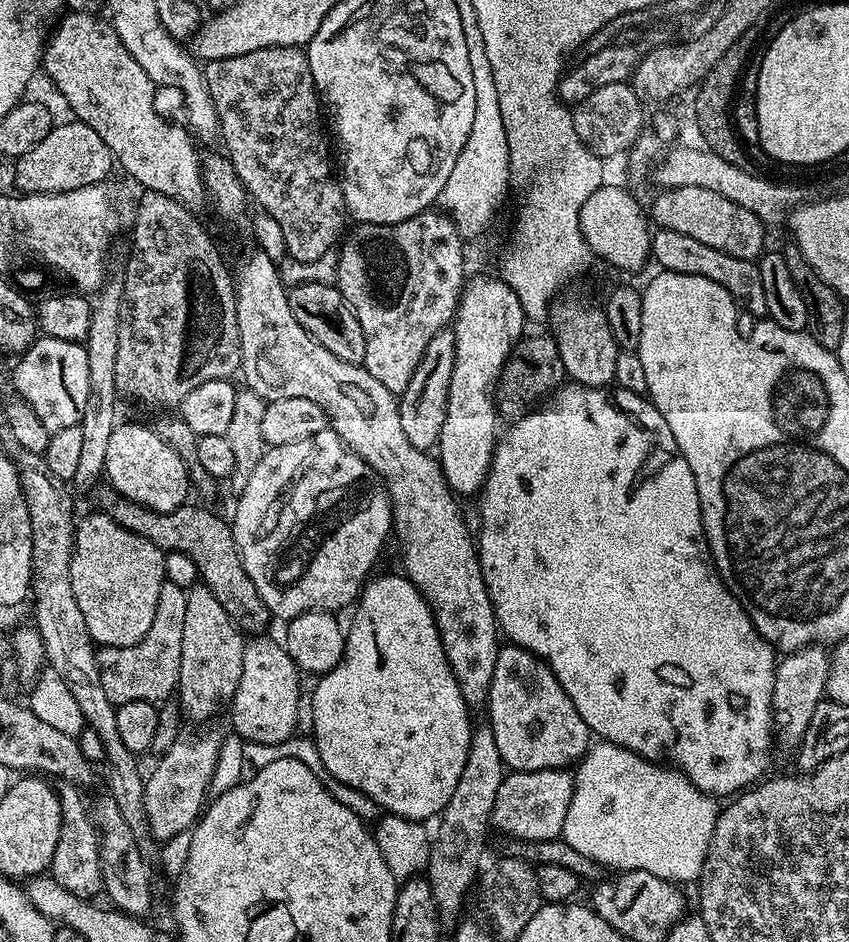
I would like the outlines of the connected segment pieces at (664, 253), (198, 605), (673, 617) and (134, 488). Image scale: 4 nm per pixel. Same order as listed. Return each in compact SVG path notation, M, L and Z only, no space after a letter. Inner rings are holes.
M661 228L651 233L651 259L660 263L659 267L665 272L681 272L691 276L710 278L710 282L718 282L732 299L737 302L745 300L748 312L752 318L767 317L766 293L762 287L762 274L759 263L742 258L734 258L730 254L722 254L722 250L714 250L694 238L686 238L686 234L678 234L674 230Z
M197 582L187 589L187 593L178 703L187 719L189 716L192 720L208 720L223 704L225 707L238 690L243 670L245 637L232 616L222 610L222 602L214 598L207 584Z
M575 382L565 383L552 392L550 399L547 401L549 404L545 408L537 407L535 410L528 412L524 419L515 421L509 427L512 429L508 432L508 444L501 443L497 447L495 454L492 456L492 468L488 471L488 476L484 480L484 487L478 493L478 501L480 500L478 555L482 578L486 582L486 590L492 599L492 608L496 612L496 622L499 631L505 637L508 635L507 639L511 643L518 645L519 648L524 648L527 652L533 652L538 659L548 665L549 670L558 678L562 690L566 690L570 702L574 702L574 710L578 710L578 714L582 714L582 722L586 722L588 731L593 737L610 744L617 744L631 752L636 752L646 760L653 762L664 761L669 765L675 766L684 773L684 777L694 787L707 792L713 798L721 798L720 796L732 798L753 787L765 775L763 772L768 768L768 747L773 747L774 744L772 691L774 690L778 656L774 651L773 645L765 642L758 634L758 630L750 622L750 618L746 614L746 610L738 602L738 598L734 598L734 594L729 592L728 587L724 584L724 579L716 573L716 564L712 561L712 551L708 549L708 540L704 536L704 519L700 513L698 486L694 482L694 474L690 474L690 465L686 463L686 458L682 458L682 450L678 450L678 442L674 442L674 434L670 434L670 426L666 426L666 418L662 418L662 414L658 414L658 410L653 406L647 395L640 393L639 396L638 393L631 392L628 388L616 387L588 388L584 384Z
M117 423L106 446L104 476L121 496L152 511L170 512L183 505L190 496L188 467L178 454L151 427Z

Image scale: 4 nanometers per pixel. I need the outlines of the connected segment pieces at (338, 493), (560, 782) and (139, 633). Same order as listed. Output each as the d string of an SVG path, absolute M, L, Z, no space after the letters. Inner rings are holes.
M325 430L314 434L310 438L302 438L302 442L286 442L269 447L265 451L262 462L254 466L254 470L243 481L244 493L236 504L236 517L230 520L233 537L236 540L236 549L240 551L242 562L246 566L246 574L250 574L250 582L258 590L262 602L267 606L273 617L281 616L284 622L293 620L303 612L318 612L321 610L337 610L344 608L348 603L355 601L361 595L366 581L369 579L368 571L376 564L384 543L388 540L388 534L393 531L392 527L392 502L388 499L388 489L383 480L376 475L374 469L368 465L358 454L354 454L338 438L338 434L331 430Z
M555 768L537 772L509 771L502 786L498 786L498 798L492 811L494 828L508 838L520 840L554 840L564 831L566 810L576 785L571 771Z
M106 512L97 513L81 519L75 527L70 585L94 645L134 646L146 638L154 622L158 594L166 583L165 553L146 538L122 527Z

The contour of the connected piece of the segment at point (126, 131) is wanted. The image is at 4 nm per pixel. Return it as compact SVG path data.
M72 12L56 28L56 33L49 35L42 57L42 72L52 76L58 91L64 95L68 108L79 123L90 126L98 138L106 142L113 154L115 163L120 164L141 184L141 189L149 192L161 192L167 196L176 196L180 184L176 175L180 172L180 156L176 153L176 144L172 141L172 132L166 121L156 109L157 85L134 62L134 58L122 46L118 34L107 19L99 20L88 12Z

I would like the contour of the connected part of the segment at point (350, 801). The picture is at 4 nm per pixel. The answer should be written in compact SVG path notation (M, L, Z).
M316 770L311 772L318 782L323 784L324 789L330 793L332 798L337 799L342 806L355 813L365 823L373 823L379 815L382 817L374 824L374 835L378 842L378 850L382 850L382 858L386 858L386 866L390 866L390 874L394 874L397 882L413 879L417 874L423 873L428 867L428 850L430 847L430 832L427 832L425 825L419 820L407 820L401 816L382 814L379 804L363 792L354 790L352 786L338 782L338 778L330 774L328 770Z

